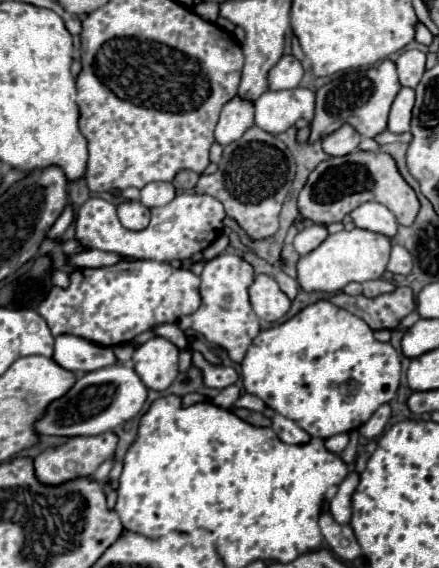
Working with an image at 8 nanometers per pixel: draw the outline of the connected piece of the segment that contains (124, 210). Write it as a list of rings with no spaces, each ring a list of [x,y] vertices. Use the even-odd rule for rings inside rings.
[[[123,202],[117,206],[119,220],[129,230],[145,230],[149,226],[149,208],[139,202]]]

